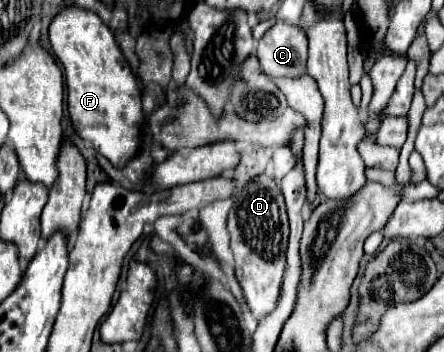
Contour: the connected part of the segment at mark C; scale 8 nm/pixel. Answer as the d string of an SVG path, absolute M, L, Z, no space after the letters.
M276 22L262 38L258 44L258 60L262 70L270 78L296 78L298 70L306 70L306 58L308 58L308 38L302 28Z

